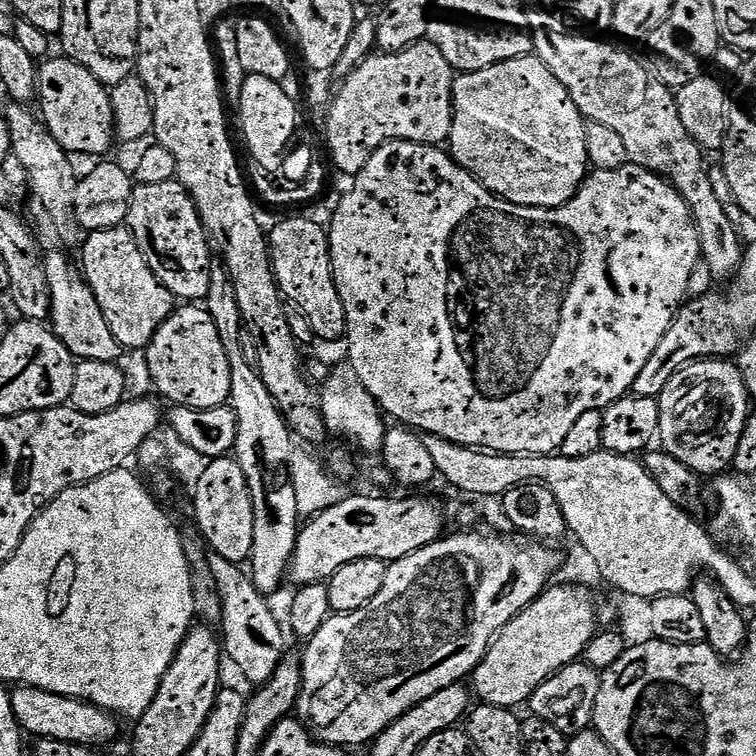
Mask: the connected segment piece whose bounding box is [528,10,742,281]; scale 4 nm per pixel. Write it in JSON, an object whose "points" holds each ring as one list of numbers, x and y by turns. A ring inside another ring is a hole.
{"points":[[535,11,528,12,528,29,532,32,534,55,550,70,550,74,554,74,554,78,558,78,558,82,562,82,562,86,566,86,570,98,574,98,574,106,578,106,585,121,593,120,602,122,602,126,610,126,610,130,616,131,621,136,631,163,658,174,663,180,672,184,674,190,678,190,678,194,686,202,694,226,698,230,703,263,705,265,708,263,709,270,720,280,727,281,735,276,742,259,740,236,736,233,735,222,728,217,728,212,724,209,724,204,720,201,720,196,716,193,716,188,712,185,707,170,704,169,705,153,694,142,694,138,690,138,690,134,686,134,686,126,682,126,682,117,678,115,673,89,663,84,655,71,649,65,647,68,638,57,631,56,630,53,623,52,620,48,611,48,610,45,603,44,602,41,595,40,592,36,579,36,576,32,568,31,567,26,569,27,569,25,559,15,557,15,558,17,552,16,556,14,551,11]]}

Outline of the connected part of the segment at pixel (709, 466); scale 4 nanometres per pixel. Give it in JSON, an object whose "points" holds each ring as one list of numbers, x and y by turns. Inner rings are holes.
{"points":[[705,358,688,364,666,382,660,402,658,440,669,452,701,478,719,477,732,468,738,438,750,415,750,401,739,363,728,358]]}

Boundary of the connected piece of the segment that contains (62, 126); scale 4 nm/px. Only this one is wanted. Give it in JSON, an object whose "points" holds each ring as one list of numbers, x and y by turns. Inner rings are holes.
{"points":[[48,58,39,65,38,68,38,105,42,113,42,119,50,134,69,154,81,152,84,156,100,156,103,152,108,152,114,145,114,121,112,119,112,98,109,89,100,83,90,70,86,70,80,64,75,64,73,60,59,58,52,60]]}

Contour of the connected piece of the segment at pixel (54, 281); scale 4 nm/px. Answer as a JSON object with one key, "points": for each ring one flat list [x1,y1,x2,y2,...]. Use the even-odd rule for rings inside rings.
{"points":[[52,252,43,257,44,276,48,280,48,289,52,299,52,315,50,327,56,337,63,342,77,361,98,360,100,362,116,362,121,358,122,349,114,334,110,334,110,326,102,314,102,306,94,298,84,273,68,261,64,252]]}

